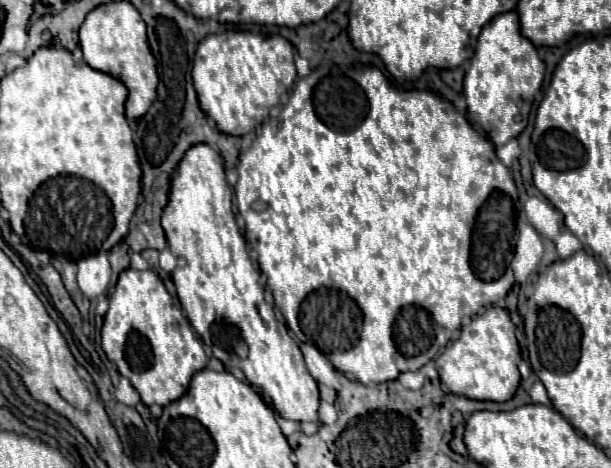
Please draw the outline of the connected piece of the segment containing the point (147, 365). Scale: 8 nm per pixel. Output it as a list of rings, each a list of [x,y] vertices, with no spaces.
[[[124,269],[120,273],[118,285],[110,295],[110,307],[100,335],[106,357],[116,363],[120,375],[132,383],[140,393],[142,403],[148,407],[154,403],[164,407],[166,403],[180,399],[186,393],[192,375],[202,371],[208,363],[202,343],[176,309],[174,299],[160,277],[150,269]]]

